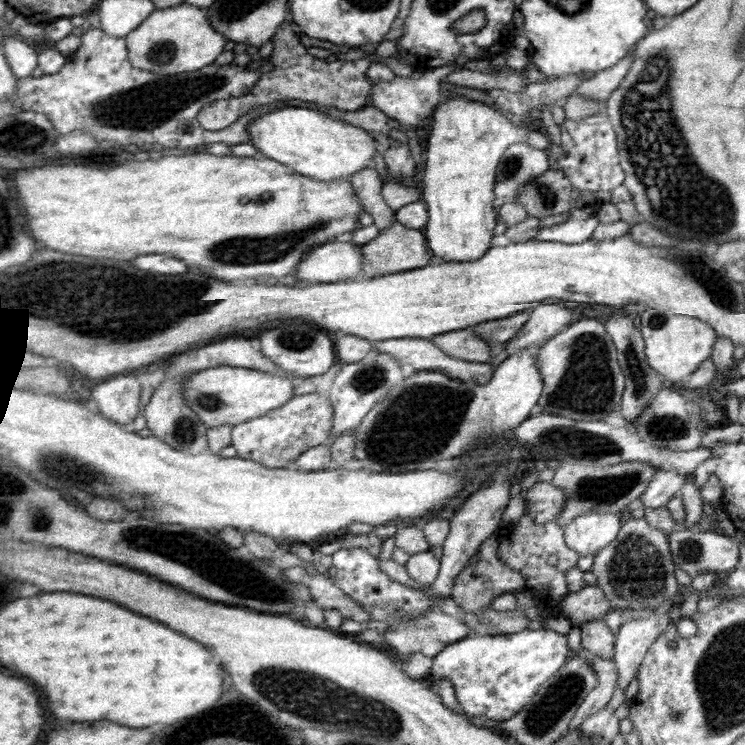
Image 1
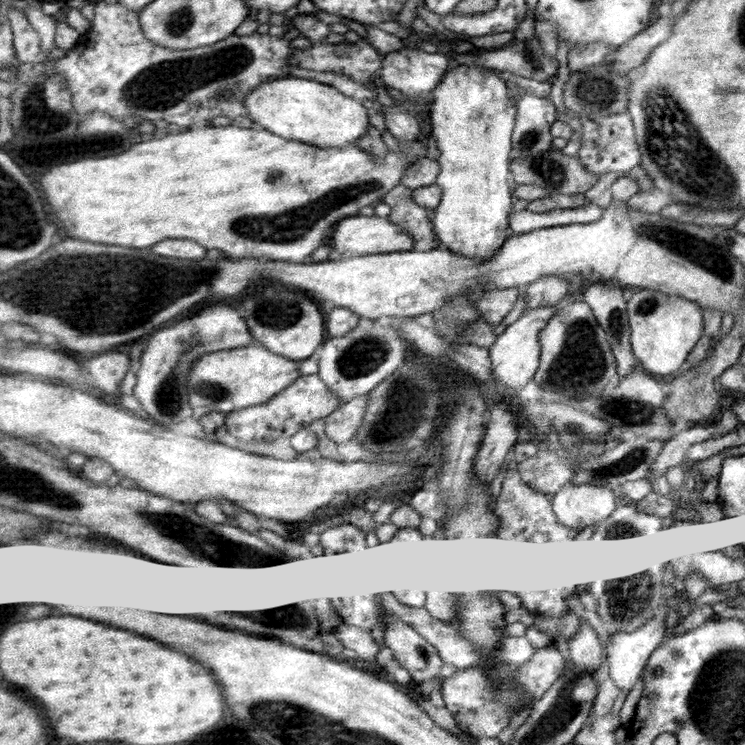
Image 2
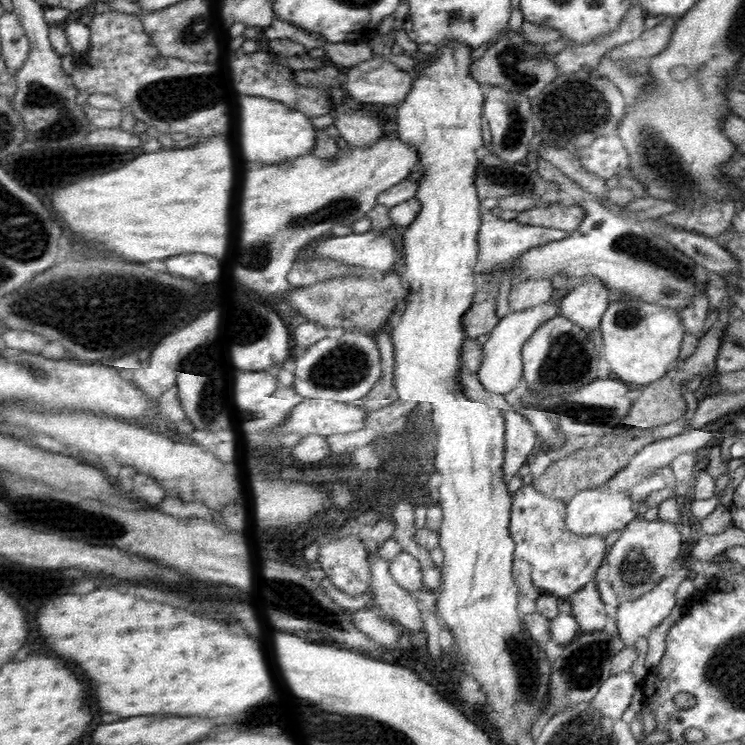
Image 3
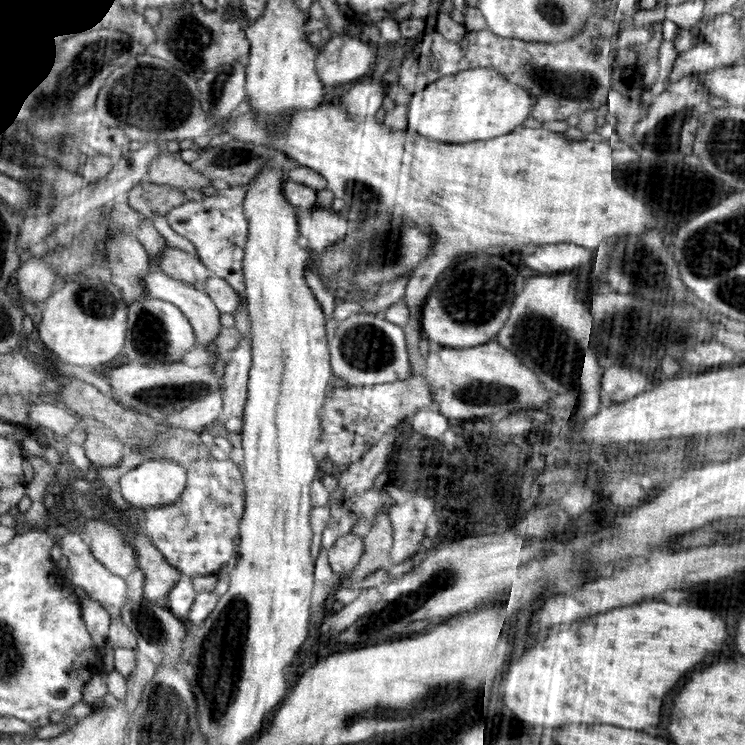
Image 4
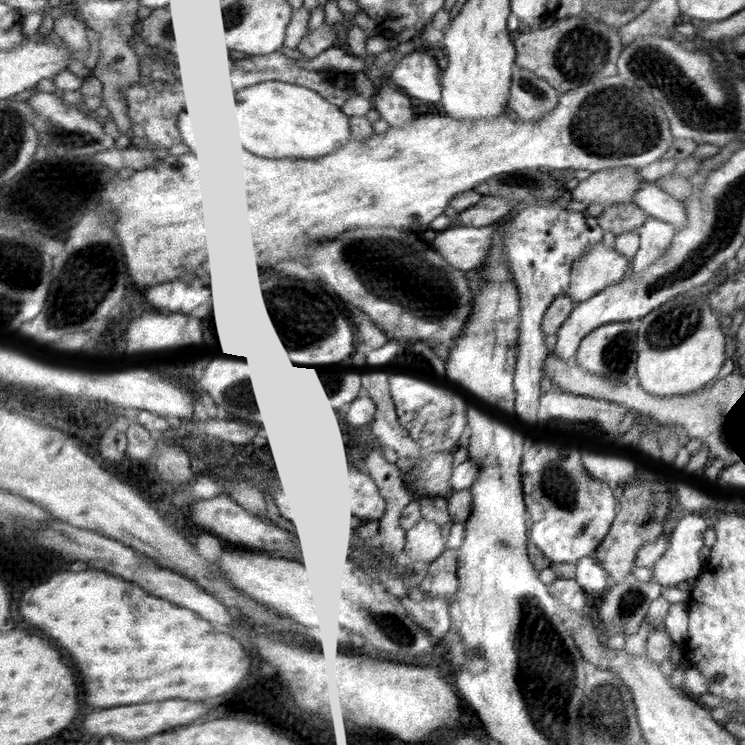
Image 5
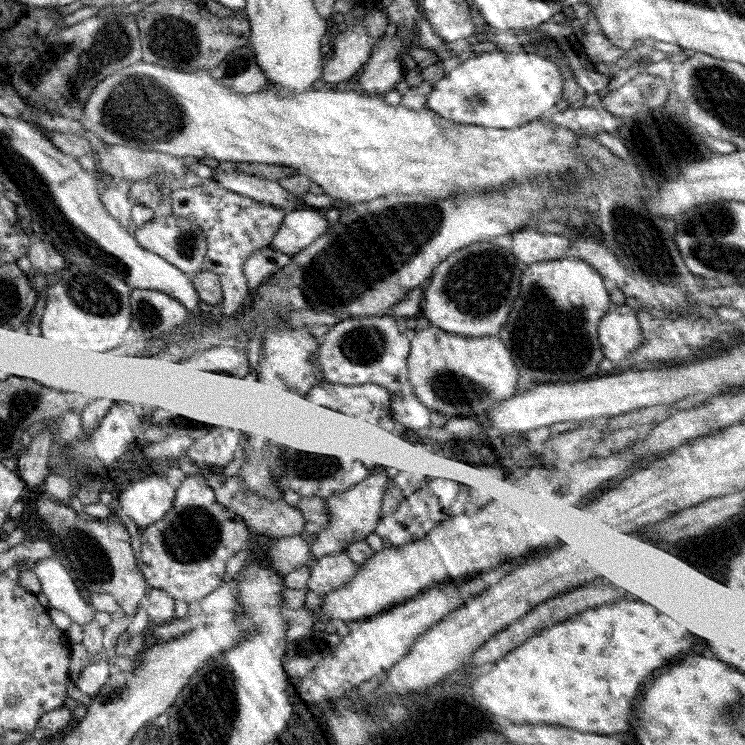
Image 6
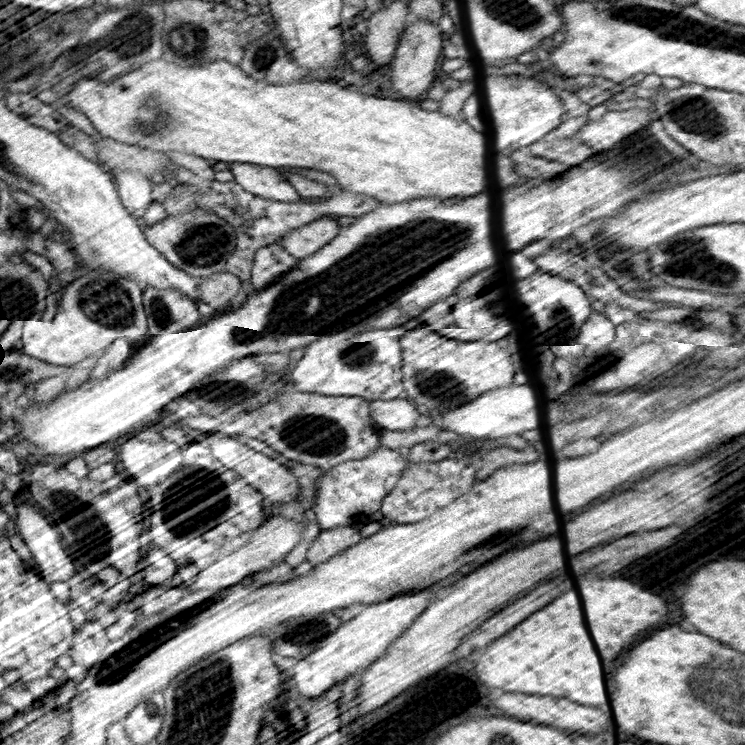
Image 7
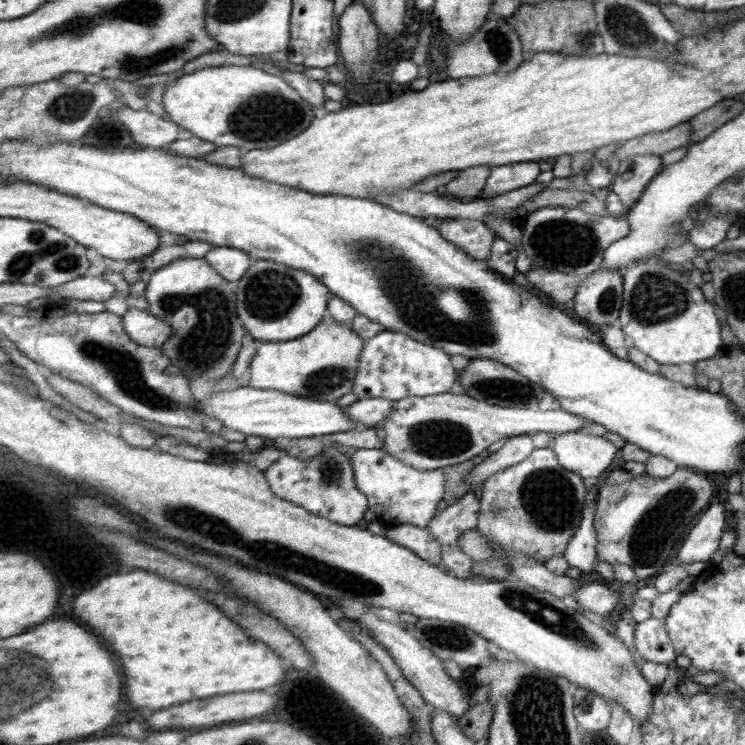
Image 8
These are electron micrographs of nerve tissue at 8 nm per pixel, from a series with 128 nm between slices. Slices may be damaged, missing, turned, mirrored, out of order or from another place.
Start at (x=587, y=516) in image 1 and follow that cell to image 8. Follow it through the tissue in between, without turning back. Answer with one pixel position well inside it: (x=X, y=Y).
(x=588, y=455)

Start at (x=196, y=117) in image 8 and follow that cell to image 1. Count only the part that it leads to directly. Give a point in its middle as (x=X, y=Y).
(x=321, y=147)

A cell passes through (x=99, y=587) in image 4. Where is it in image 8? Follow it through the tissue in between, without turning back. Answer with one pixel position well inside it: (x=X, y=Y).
(x=704, y=540)

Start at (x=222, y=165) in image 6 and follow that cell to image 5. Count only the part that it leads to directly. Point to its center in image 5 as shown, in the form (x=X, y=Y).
(x=489, y=210)

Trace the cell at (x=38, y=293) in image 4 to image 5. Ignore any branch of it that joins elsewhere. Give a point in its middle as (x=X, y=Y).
(x=734, y=294)

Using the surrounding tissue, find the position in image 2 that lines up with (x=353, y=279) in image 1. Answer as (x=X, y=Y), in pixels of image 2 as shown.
(x=364, y=258)

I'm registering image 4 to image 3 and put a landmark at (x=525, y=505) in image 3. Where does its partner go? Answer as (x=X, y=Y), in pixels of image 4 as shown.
(x=230, y=487)

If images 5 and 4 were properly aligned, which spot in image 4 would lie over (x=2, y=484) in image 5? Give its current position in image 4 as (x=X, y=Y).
(x=735, y=517)

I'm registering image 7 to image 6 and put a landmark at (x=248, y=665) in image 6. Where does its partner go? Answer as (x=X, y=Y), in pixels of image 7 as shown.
(x=248, y=648)

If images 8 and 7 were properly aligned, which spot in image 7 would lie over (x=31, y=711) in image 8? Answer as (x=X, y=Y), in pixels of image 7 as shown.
(x=692, y=712)

